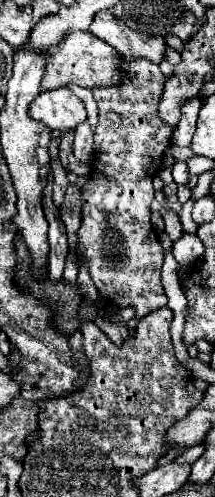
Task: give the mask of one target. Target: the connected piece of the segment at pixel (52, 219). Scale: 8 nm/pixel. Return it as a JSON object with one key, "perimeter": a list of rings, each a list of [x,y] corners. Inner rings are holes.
{"perimeter":[[[48,175],[48,185],[44,189],[44,213],[50,223],[48,231],[48,241],[50,241],[50,279],[58,283],[64,273],[66,265],[66,249],[68,249],[68,237],[66,237],[66,227],[62,219],[58,217],[58,207],[52,203],[52,175]]]}

